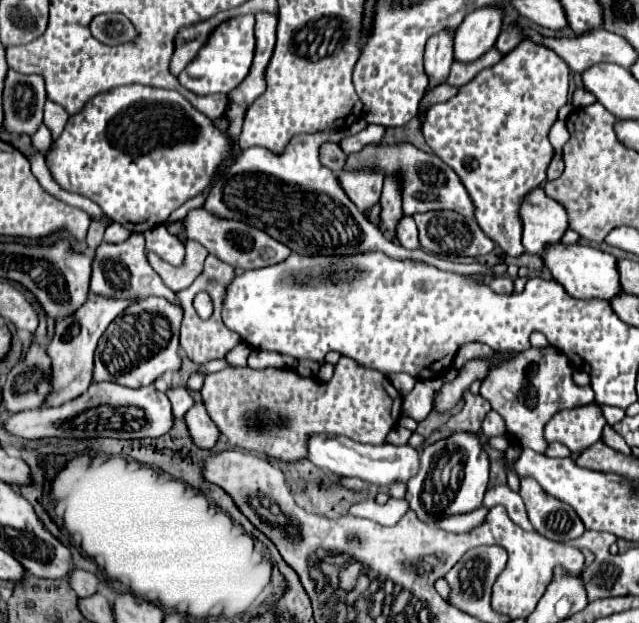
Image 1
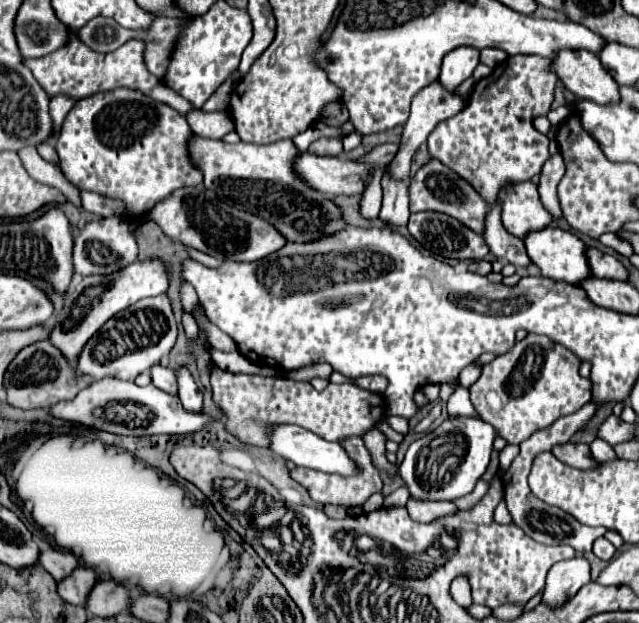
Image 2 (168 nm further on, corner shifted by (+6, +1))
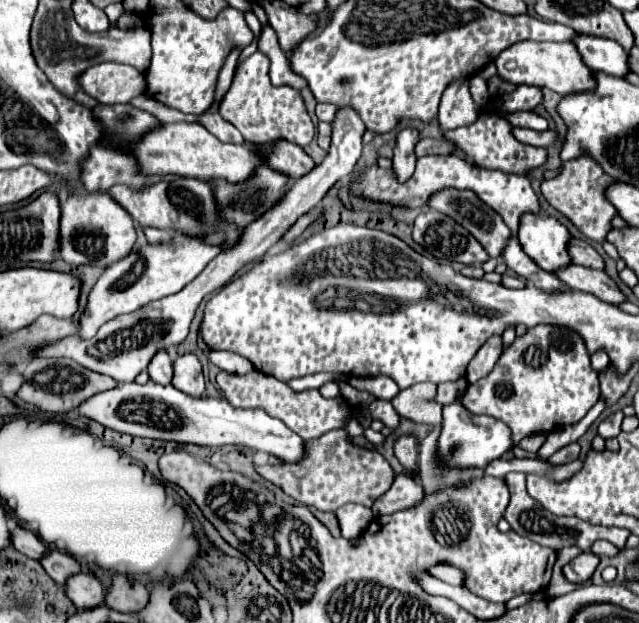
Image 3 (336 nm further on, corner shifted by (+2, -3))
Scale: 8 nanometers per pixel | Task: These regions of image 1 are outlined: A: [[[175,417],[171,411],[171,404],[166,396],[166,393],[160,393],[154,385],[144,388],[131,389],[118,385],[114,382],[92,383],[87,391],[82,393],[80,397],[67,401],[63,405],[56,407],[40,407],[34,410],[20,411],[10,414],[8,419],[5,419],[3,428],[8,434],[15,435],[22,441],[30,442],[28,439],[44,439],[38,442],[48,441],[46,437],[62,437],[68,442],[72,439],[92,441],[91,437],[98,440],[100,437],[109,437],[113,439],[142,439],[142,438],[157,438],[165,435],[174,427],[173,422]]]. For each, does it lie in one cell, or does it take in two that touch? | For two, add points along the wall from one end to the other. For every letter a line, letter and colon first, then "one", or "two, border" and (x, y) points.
A: one

